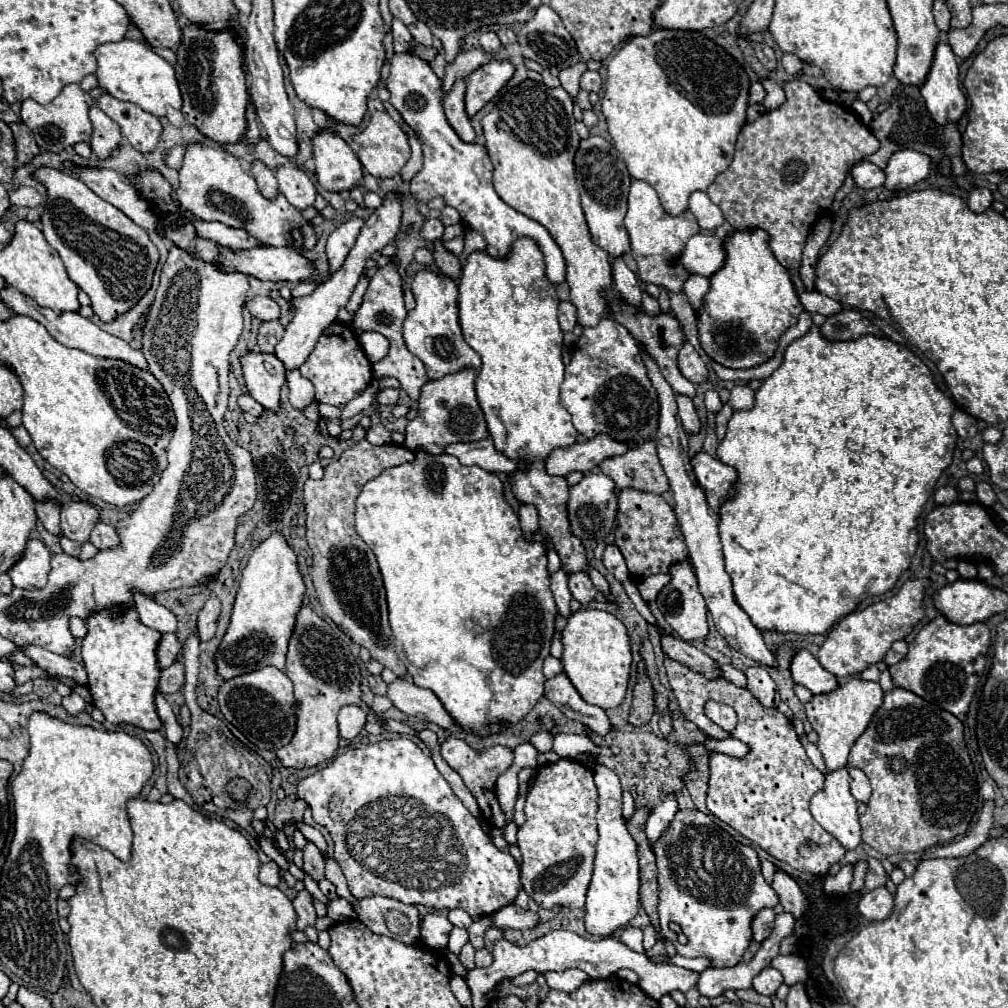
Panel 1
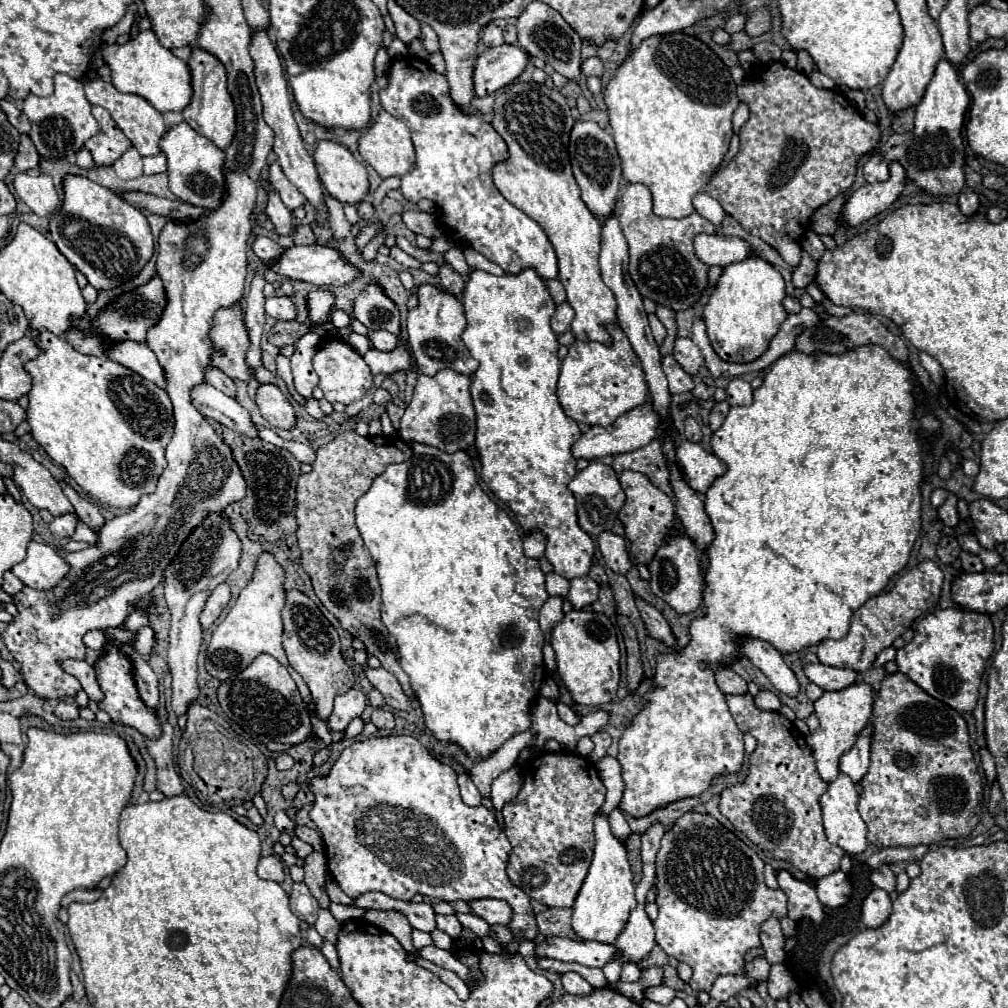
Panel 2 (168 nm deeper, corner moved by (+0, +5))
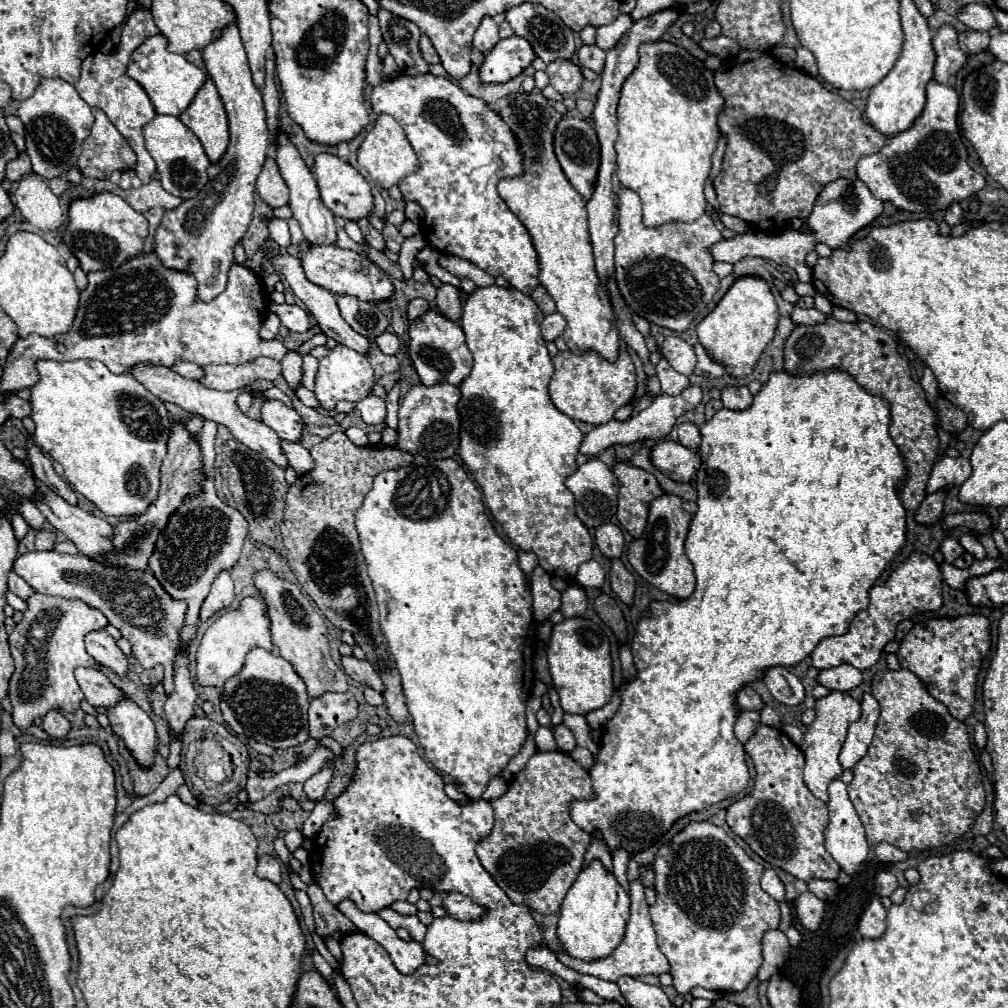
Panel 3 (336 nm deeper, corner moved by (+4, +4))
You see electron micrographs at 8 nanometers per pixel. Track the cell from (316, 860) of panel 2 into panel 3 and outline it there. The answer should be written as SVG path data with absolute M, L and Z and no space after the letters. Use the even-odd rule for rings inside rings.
M312 882L308 886L308 896L312 900L314 906L314 920L316 920L316 934L324 940L328 938L332 932L339 931L342 934L356 932L355 925L338 910L334 908L328 898L324 896L324 892L320 890L320 886L316 886L316 882Z

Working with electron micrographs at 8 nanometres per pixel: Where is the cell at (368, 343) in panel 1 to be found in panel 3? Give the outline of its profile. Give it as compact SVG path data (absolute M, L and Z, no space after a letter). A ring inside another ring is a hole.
M384 332L374 342L384 354L398 354L398 350L400 350L400 340L394 332Z

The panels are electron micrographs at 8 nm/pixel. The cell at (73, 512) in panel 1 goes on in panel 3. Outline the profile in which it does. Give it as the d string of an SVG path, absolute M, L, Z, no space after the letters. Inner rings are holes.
M38 530L34 546L36 546L36 550L52 550L52 546L54 546L54 534L48 532L48 530Z

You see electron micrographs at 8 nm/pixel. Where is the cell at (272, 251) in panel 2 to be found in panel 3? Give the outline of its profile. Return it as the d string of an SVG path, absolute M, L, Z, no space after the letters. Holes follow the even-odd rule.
M284 254L284 256L272 258L272 264L274 264L276 272L286 278L286 282L290 284L294 296L298 296L298 298L306 304L308 312L314 316L314 320L318 322L320 330L322 330L326 336L334 338L336 342L340 342L340 344L344 344L344 346L348 346L348 348L352 348L352 350L356 350L356 352L360 352L360 354L368 354L368 352L370 352L370 340L368 340L366 336L360 336L358 332L354 332L354 330L344 322L344 318L340 318L340 312L338 312L338 306L336 306L336 296L334 296L330 290L312 284L312 282L306 278L306 274L304 274L304 270L302 270L302 262L300 262L298 258L292 258L292 256Z

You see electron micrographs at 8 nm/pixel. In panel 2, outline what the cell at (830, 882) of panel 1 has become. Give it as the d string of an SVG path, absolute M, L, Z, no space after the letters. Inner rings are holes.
M834 871L822 877L816 885L818 899L826 907L840 907L850 899L850 881L844 871Z

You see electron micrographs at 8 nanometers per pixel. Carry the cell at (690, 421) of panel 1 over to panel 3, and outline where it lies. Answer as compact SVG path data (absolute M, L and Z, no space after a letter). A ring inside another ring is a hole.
M684 422L678 426L678 440L682 446L690 450L698 450L700 446L700 430L692 422Z

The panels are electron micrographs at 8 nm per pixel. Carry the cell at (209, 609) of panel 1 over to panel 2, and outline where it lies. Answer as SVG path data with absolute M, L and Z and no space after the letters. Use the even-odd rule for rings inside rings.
M220 583L220 585L210 593L210 597L208 597L208 601L206 601L206 607L204 607L202 615L200 615L200 625L202 625L202 629L208 629L208 627L220 617L220 613L222 613L224 607L228 605L228 601L230 601L230 589L228 589L226 583Z

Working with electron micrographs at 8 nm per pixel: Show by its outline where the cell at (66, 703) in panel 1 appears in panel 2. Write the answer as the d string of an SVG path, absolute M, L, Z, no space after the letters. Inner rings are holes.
M60 701L60 703L54 707L54 713L56 713L60 719L76 719L76 717L78 717L78 707L76 707L74 703Z

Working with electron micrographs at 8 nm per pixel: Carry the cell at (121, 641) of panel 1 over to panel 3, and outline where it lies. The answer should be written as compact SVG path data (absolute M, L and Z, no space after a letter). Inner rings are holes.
M122 700L108 708L110 728L124 740L124 746L132 752L140 768L150 768L156 754L156 730L148 714L138 708L132 700Z

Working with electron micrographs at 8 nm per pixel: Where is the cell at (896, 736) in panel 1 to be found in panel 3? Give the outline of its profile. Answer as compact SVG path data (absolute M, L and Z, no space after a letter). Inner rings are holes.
M904 668L876 672L872 678L872 696L880 704L876 734L866 756L852 768L854 780L848 784L850 800L860 816L868 842L888 842L904 852L922 852L954 842L966 834L984 808L980 768L964 722L952 718L948 708L928 692L924 682Z

